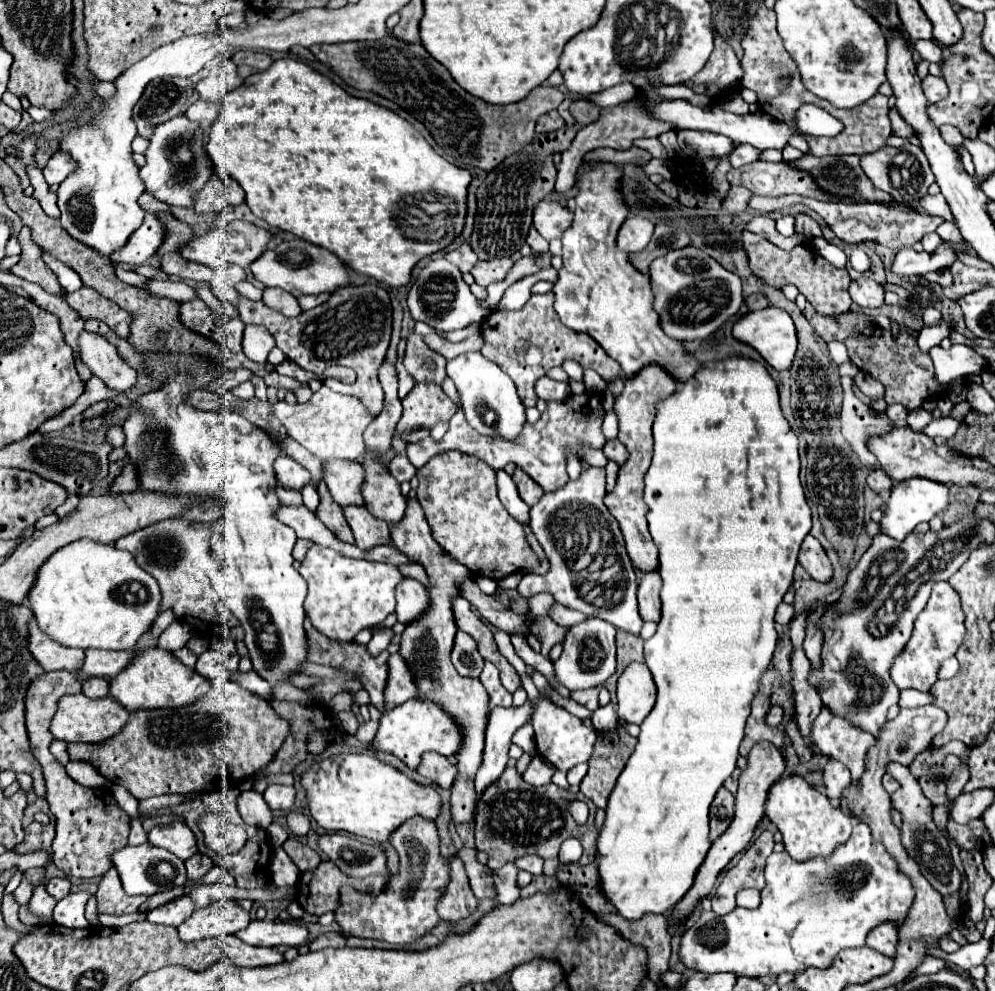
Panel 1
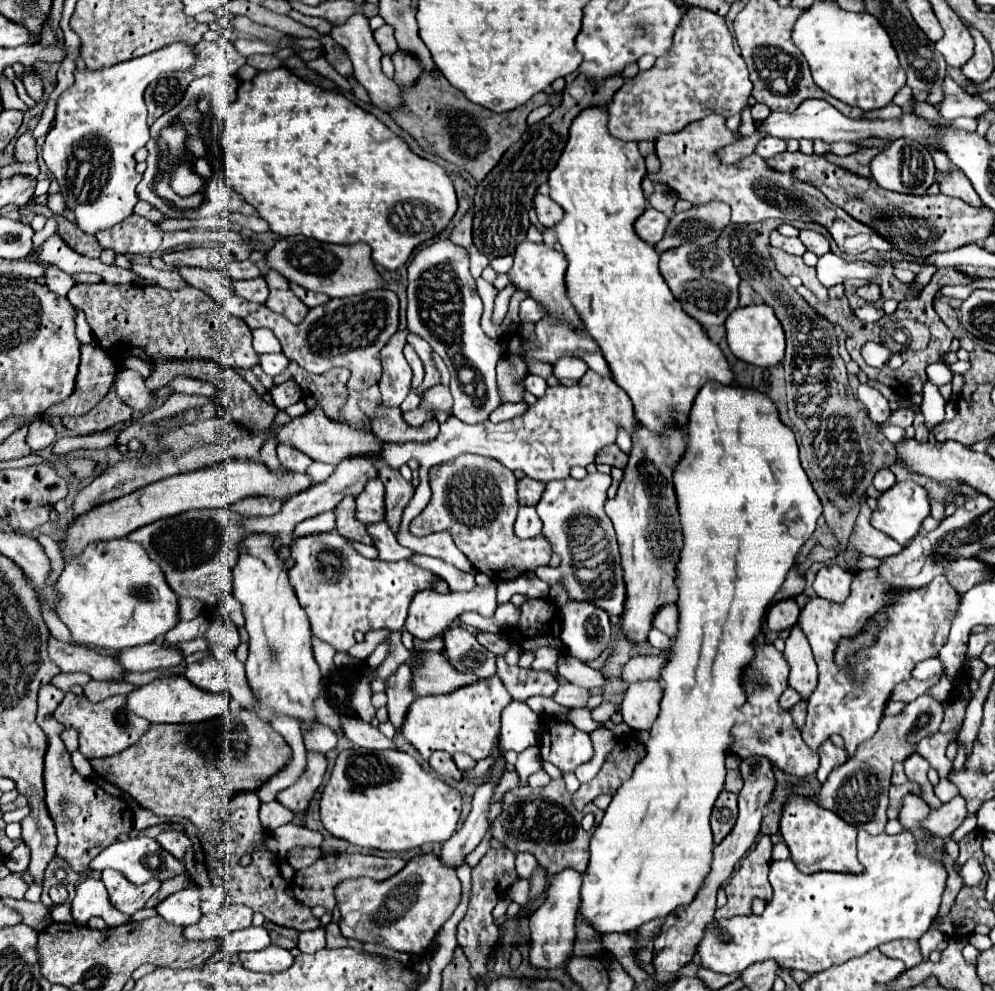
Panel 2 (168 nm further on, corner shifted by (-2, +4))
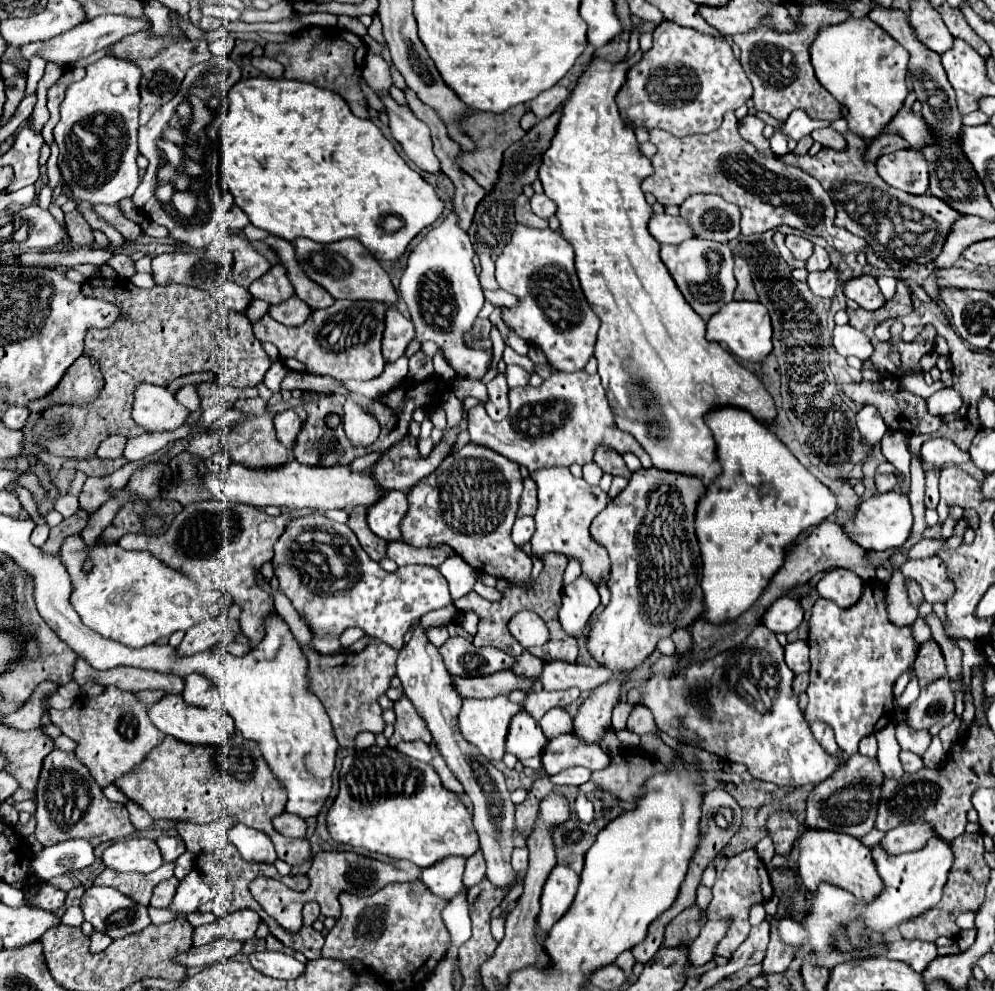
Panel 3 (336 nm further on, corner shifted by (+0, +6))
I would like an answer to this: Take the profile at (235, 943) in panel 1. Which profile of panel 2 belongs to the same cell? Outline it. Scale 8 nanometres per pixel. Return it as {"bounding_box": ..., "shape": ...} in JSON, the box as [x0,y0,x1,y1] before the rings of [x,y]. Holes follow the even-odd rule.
{"bounding_box":[239,944,293,972],"shape":[[[271,944],[259,952],[239,954],[239,962],[247,970],[255,970],[255,972],[281,972],[293,964],[293,956],[289,950]]]}

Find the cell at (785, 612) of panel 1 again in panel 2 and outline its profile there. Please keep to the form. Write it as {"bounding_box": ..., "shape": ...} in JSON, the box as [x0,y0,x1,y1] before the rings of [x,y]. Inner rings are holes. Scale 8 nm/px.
{"bounding_box":[767,598,799,632],"shape":[[[793,598],[791,600],[779,600],[767,612],[767,626],[773,632],[781,632],[781,630],[791,628],[797,622],[797,618],[799,618],[797,602]]]}

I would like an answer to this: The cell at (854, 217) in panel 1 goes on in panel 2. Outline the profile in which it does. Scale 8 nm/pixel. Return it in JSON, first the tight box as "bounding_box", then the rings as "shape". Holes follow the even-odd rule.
{"bounding_box":[649,114,891,256],"shape":[[[709,114],[699,122],[691,122],[683,130],[675,134],[663,134],[655,142],[655,152],[661,160],[661,170],[657,174],[649,174],[653,182],[663,182],[669,186],[679,198],[689,200],[691,204],[707,204],[707,202],[725,202],[733,210],[733,222],[761,222],[765,218],[781,218],[785,222],[801,220],[801,222],[819,222],[823,224],[843,254],[855,256],[869,248],[887,252],[891,250],[891,242],[881,234],[865,226],[863,222],[855,222],[843,208],[831,204],[815,186],[807,182],[793,180],[791,174],[781,174],[771,170],[763,158],[751,154],[743,158],[739,164],[729,166],[721,164],[717,158],[717,150],[737,140],[737,132],[729,132],[725,128],[725,116]]]}

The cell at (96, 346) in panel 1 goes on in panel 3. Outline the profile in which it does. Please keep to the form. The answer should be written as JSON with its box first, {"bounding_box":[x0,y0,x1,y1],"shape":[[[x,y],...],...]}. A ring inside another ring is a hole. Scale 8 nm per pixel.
{"bounding_box":[133,384,189,432],"shape":[[[139,384],[133,402],[133,420],[149,432],[171,432],[183,426],[189,410],[181,406],[175,396],[161,386]]]}

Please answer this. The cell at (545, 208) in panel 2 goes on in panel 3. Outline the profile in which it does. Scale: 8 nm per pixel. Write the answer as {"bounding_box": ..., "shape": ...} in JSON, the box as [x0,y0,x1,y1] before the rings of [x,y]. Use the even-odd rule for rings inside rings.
{"bounding_box":[531,194,557,218],"shape":[[[535,194],[531,198],[531,208],[541,218],[549,218],[549,216],[553,216],[557,212],[557,204],[553,200],[549,200],[545,194]]]}

